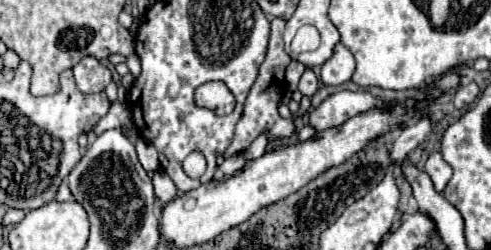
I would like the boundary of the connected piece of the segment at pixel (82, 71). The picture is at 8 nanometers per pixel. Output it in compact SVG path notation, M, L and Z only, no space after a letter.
M85 56L73 68L73 74L75 74L77 88L81 92L85 92L85 94L89 94L89 92L101 92L111 82L109 68L103 62L99 62L95 56Z

